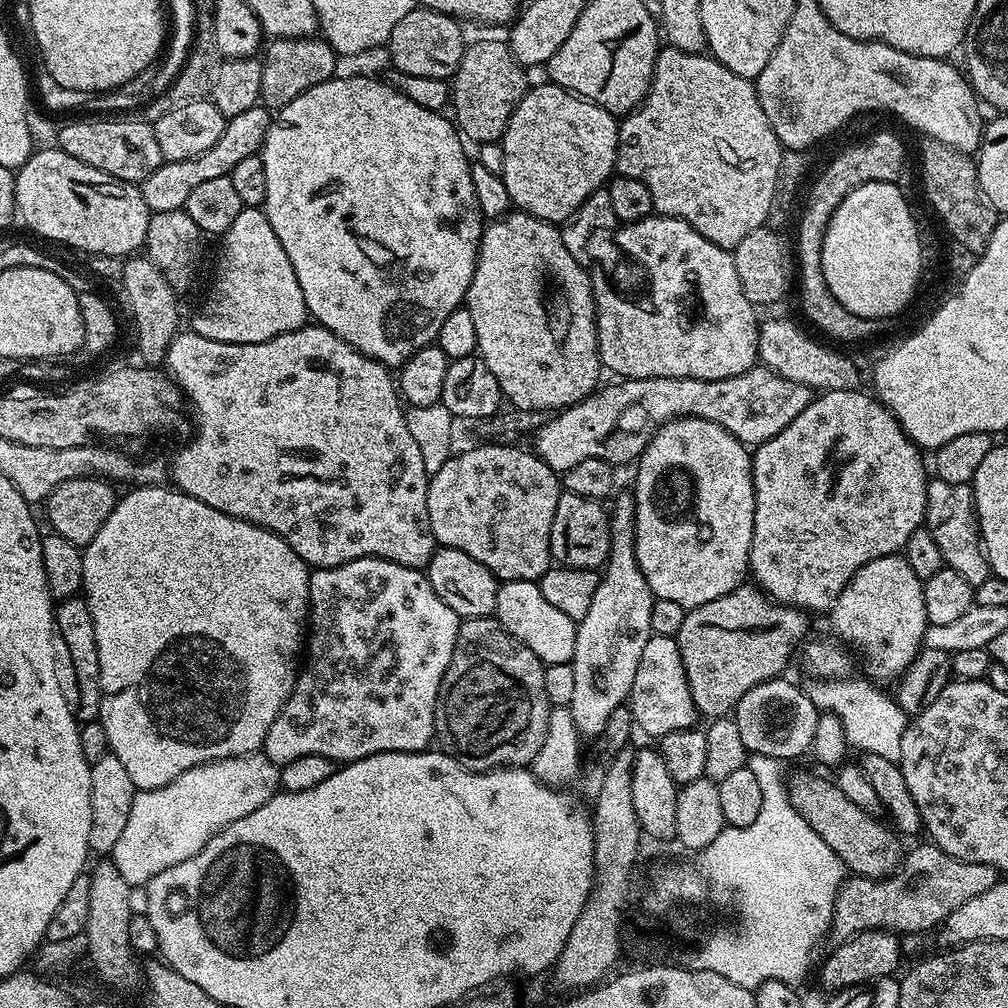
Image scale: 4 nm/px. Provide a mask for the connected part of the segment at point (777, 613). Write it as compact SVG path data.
M755 586L735 588L714 602L687 609L675 638L697 713L707 718L727 717L746 690L777 679L792 651L809 635L807 619L801 609L773 602Z

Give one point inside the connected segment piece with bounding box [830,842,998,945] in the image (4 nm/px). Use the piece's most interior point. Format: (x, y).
(929, 884)

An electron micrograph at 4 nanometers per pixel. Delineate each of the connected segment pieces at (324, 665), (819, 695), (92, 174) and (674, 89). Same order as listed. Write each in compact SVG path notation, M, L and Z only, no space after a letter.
M364 556L360 560L351 560L345 564L339 564L336 568L317 568L308 577L308 619L306 621L306 651L302 656L302 663L299 665L296 673L296 685L292 688L290 698L282 706L282 710L278 714L278 718L274 718L274 726L270 726L270 734L266 734L264 739L264 747L262 749L268 761L277 766L283 766L294 762L294 758L302 758L310 754L318 754L324 756L327 760L333 762L351 762L353 760L361 760L367 756L373 756L379 752L423 752L433 743L434 729L436 726L436 699L440 693L440 683L446 674L446 666L450 666L450 658L454 654L454 642L458 638L458 630L460 629L461 617L454 614L454 610L450 610L450 606L446 606L446 602L442 602L442 598L438 598L438 594L434 594L434 586L430 586L427 575L421 569L411 568L410 566L402 566L398 562L390 562L389 560L379 560L376 556Z
M841 678L839 680L813 679L812 685L807 685L806 691L814 706L821 712L829 712L842 722L842 730L846 730L846 738L853 749L860 748L861 753L869 752L878 754L878 758L890 758L899 761L902 754L902 734L908 728L909 713L902 710L902 706L888 693L883 692L883 687L877 686L871 679L852 680L853 678Z
M49 146L41 150L33 151L32 156L23 166L15 173L16 181L16 212L37 232L40 236L45 236L48 240L57 240L60 244L69 244L72 248L81 248L85 254L98 254L106 256L117 256L119 258L128 258L133 254L139 253L144 248L144 239L146 238L146 230L148 229L149 211L146 202L142 198L139 187L135 183L119 180L110 174L106 174L102 170L94 170L94 166L86 166L86 162L78 162L78 158L70 158L70 154L66 154L62 149L55 146Z
M664 46L656 53L656 65L652 71L652 85L648 88L648 95L644 103L634 112L628 113L619 121L618 146L616 147L616 172L622 176L638 178L646 190L650 190L652 207L659 215L673 216L679 220L685 220L702 238L714 242L719 248L729 250L738 246L750 230L758 230L769 223L768 215L774 209L776 198L776 183L778 182L779 160L782 153L778 138L770 126L770 118L766 118L766 110L762 110L762 102L758 102L758 94L753 81L734 74L734 70L726 70L718 61L713 60L711 55L699 52L683 52L671 46Z

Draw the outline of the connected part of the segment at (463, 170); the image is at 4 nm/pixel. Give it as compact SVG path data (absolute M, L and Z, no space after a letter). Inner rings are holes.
M337 74L331 80L322 82L310 90L298 94L298 98L294 98L287 106L275 113L272 125L268 127L268 133L264 139L262 149L266 168L266 198L262 207L266 215L268 215L270 226L274 226L274 234L278 234L278 242L282 242L282 250L286 250L286 258L290 258L290 266L294 266L294 274L298 274L298 286L302 286L302 298L308 307L309 317L319 324L321 328L328 328L334 334L338 334L338 338L342 338L350 346L357 348L362 354L374 358L379 364L385 364L389 370L396 370L399 369L401 364L405 364L415 352L422 350L428 344L435 344L438 330L442 330L442 322L446 322L446 318L450 318L450 314L454 314L454 310L465 303L468 286L476 269L476 255L480 252L480 235L484 232L486 220L485 217L480 215L478 198L474 198L472 164L470 159L468 160L467 154L464 153L465 141L462 139L455 123L444 112L426 110L426 106L418 106L418 102L410 102L410 98L406 98L397 88L393 88L391 84L383 79L380 80L375 80L372 76L343 76L343 74Z

